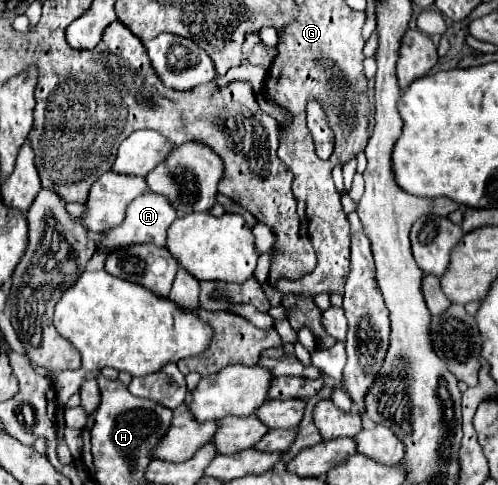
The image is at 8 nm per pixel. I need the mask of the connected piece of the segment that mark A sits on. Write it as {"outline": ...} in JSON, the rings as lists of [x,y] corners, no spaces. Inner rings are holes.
{"outline":[[[145,192],[127,206],[127,218],[123,220],[123,224],[119,224],[119,228],[111,228],[101,234],[97,250],[109,256],[111,252],[117,252],[119,248],[127,248],[131,244],[155,244],[161,248],[165,246],[167,240],[167,228],[173,224],[175,218],[177,218],[175,208],[165,200],[165,196],[159,196],[155,192]]]}

